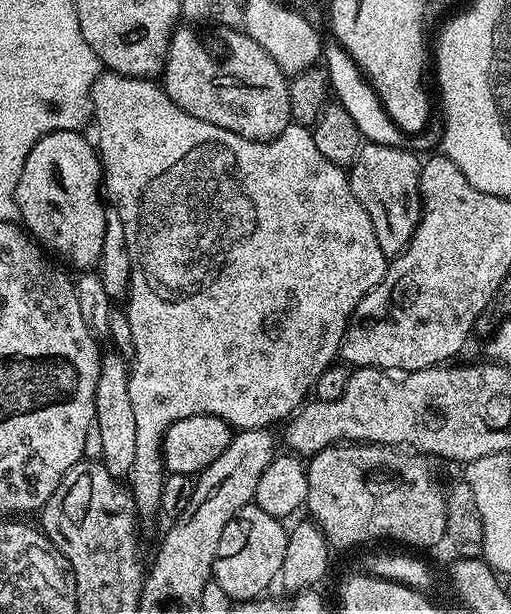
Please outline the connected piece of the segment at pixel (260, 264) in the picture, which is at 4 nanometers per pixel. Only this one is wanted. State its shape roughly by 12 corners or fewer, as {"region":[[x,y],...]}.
{"region":[[103,72],[134,509],[307,401],[386,275],[347,171]]}

